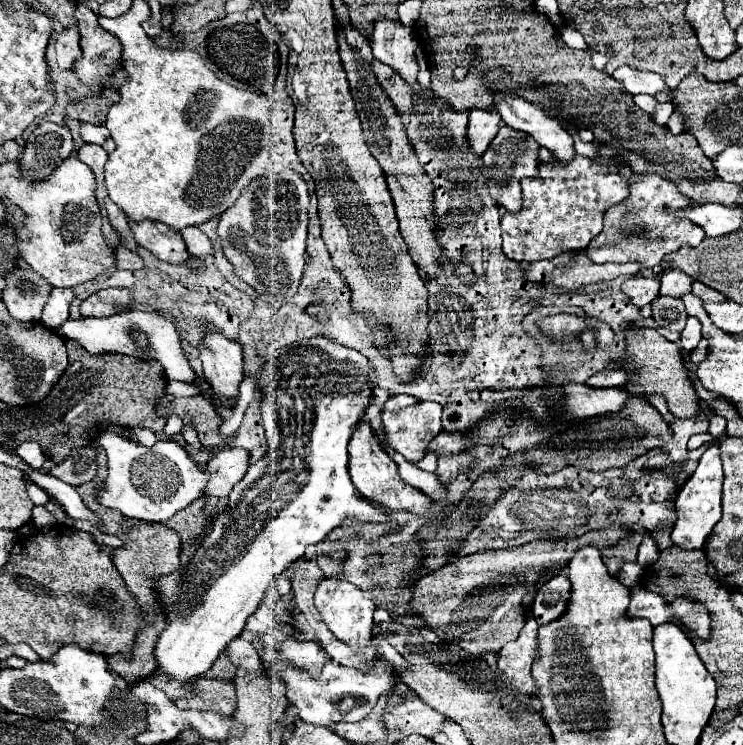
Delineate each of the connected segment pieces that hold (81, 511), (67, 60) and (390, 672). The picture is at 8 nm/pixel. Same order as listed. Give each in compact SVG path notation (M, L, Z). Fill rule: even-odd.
M31 471L29 477L33 479L33 483L37 483L39 487L43 487L45 491L49 491L65 509L65 513L73 519L83 519L87 521L89 525L97 527L99 521L95 517L95 513L91 513L91 509L85 507L85 503L81 501L79 493L75 491L75 487L59 481L57 477L49 475L49 473L41 473L41 471Z
M63 29L55 37L55 49L57 49L57 63L61 69L71 69L73 63L81 57L79 47L79 31L77 29Z
M387 641L381 643L379 651L383 655L373 661L375 665L373 665L371 673L363 673L357 669L343 667L339 663L327 661L319 675L311 675L303 667L271 669L271 675L285 683L285 697L289 701L289 707L295 709L295 713L303 721L315 723L315 725L331 725L331 723L339 723L339 721L355 723L355 721L361 721L373 709L373 705L377 703L377 699L383 693L393 691L397 669L407 667L407 661L393 649L391 643L387 643Z

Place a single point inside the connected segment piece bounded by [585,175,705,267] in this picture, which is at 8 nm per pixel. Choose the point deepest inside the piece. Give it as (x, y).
(643, 228)

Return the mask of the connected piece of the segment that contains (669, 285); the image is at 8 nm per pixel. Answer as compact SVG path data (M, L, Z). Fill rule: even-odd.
M667 269L661 275L661 295L671 295L671 297L681 297L691 291L693 279L683 273L681 269Z

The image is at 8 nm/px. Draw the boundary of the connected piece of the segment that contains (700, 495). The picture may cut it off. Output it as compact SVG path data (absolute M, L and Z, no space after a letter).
M711 445L695 473L689 477L689 481L683 485L683 489L677 495L677 521L675 521L675 529L671 533L671 539L677 547L681 549L703 549L709 533L713 531L715 523L721 519L721 487L723 487L723 465L721 465L721 453L719 453L719 445Z

